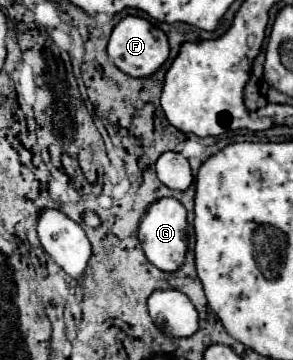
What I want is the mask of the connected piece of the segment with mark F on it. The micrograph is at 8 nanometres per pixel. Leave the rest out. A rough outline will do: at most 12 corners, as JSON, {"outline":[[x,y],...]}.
{"outline":[[141,17],[121,19],[111,61],[149,77],[169,59],[167,35]]}

